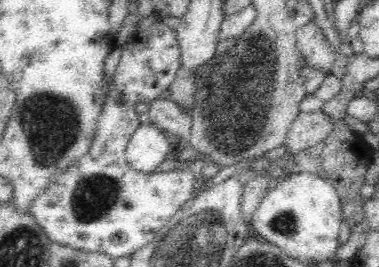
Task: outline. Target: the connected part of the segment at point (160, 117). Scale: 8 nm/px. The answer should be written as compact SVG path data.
M171 98L147 102L150 124L168 134L172 140L185 142L192 130L192 118Z

